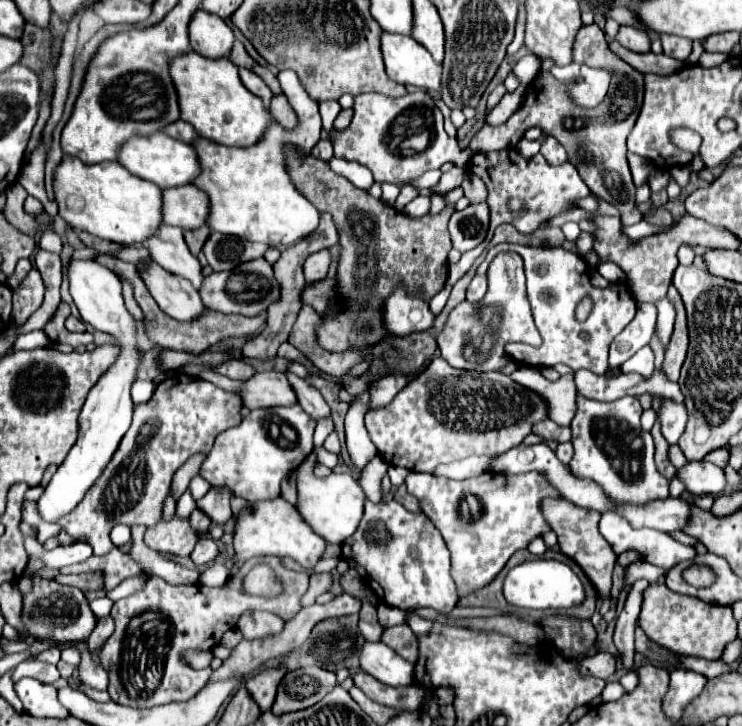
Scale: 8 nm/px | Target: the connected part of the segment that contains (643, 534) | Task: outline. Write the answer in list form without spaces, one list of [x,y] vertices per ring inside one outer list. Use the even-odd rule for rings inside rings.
[[[607,512],[601,516],[599,522],[599,532],[603,534],[603,538],[611,544],[615,554],[621,554],[625,550],[637,550],[641,554],[641,558],[647,558],[649,564],[659,566],[659,568],[673,568],[675,564],[683,562],[683,560],[693,560],[695,558],[695,548],[693,546],[685,546],[677,540],[673,540],[669,534],[665,532],[657,532],[657,530],[635,530],[629,526],[627,520],[619,518],[615,512]]]

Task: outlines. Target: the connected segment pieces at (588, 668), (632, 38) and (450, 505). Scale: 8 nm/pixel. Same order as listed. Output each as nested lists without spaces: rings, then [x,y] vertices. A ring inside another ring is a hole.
[[[599,652],[599,654],[585,658],[581,662],[583,674],[593,674],[593,676],[603,678],[603,680],[607,680],[615,670],[617,670],[617,656],[613,656],[609,652]]]
[[[621,26],[615,36],[615,40],[633,50],[633,52],[649,52],[649,36],[645,30],[641,28],[633,28],[633,26]]]
[[[409,472],[405,478],[407,490],[419,500],[425,516],[441,532],[449,552],[451,552],[451,576],[457,584],[459,598],[487,586],[507,564],[507,560],[517,552],[527,548],[529,540],[541,536],[547,528],[547,522],[539,510],[541,498],[559,498],[557,490],[551,490],[547,478],[541,474],[495,474],[485,472],[467,480],[437,478],[431,474]],[[467,494],[477,496],[481,504],[481,516],[471,522],[463,522],[459,516],[459,506]]]

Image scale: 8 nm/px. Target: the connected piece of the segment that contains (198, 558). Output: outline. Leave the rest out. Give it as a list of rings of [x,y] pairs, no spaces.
[[[199,538],[197,544],[195,544],[195,550],[191,552],[191,560],[197,566],[203,566],[203,564],[215,560],[217,554],[219,554],[219,550],[217,550],[215,540],[211,540],[211,538]]]

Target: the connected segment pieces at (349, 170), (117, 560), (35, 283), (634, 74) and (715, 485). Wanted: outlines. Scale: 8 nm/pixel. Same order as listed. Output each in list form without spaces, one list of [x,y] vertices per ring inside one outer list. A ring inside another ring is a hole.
[[[331,158],[329,160],[329,166],[335,174],[347,178],[349,182],[353,182],[357,188],[363,188],[363,190],[369,190],[369,186],[375,182],[373,180],[373,174],[371,170],[367,170],[365,166],[359,166],[355,162],[349,162],[349,160],[341,160],[341,158]]]
[[[113,546],[113,550],[105,556],[91,556],[87,562],[61,568],[59,572],[61,574],[85,574],[85,572],[99,574],[101,572],[103,574],[103,590],[101,592],[109,592],[115,586],[119,586],[125,578],[131,578],[143,570],[137,562],[131,560],[131,556],[127,552]]]
[[[31,268],[27,278],[13,290],[13,314],[11,320],[15,326],[27,322],[27,318],[41,306],[43,302],[43,280],[37,268]]]
[[[597,24],[581,26],[575,48],[573,48],[573,62],[587,64],[595,68],[607,68],[613,70],[613,80],[605,98],[605,106],[595,108],[583,108],[577,106],[569,94],[565,84],[561,84],[557,78],[553,78],[547,70],[553,66],[551,60],[543,60],[541,70],[537,78],[529,84],[527,96],[523,106],[505,122],[499,126],[483,124],[471,138],[469,150],[471,152],[491,152],[491,150],[503,150],[503,148],[515,148],[521,140],[523,132],[531,126],[539,126],[547,136],[557,138],[569,156],[569,162],[577,168],[583,182],[589,186],[589,190],[613,204],[621,212],[623,226],[641,222],[643,214],[635,204],[635,186],[631,180],[629,164],[627,164],[627,146],[625,140],[635,126],[635,120],[639,116],[641,104],[643,104],[643,74],[631,68],[629,64],[621,62],[607,46],[605,34]]]
[[[699,460],[699,462],[687,462],[683,468],[677,470],[677,478],[683,482],[685,490],[693,496],[719,496],[725,492],[725,474],[719,466]]]

